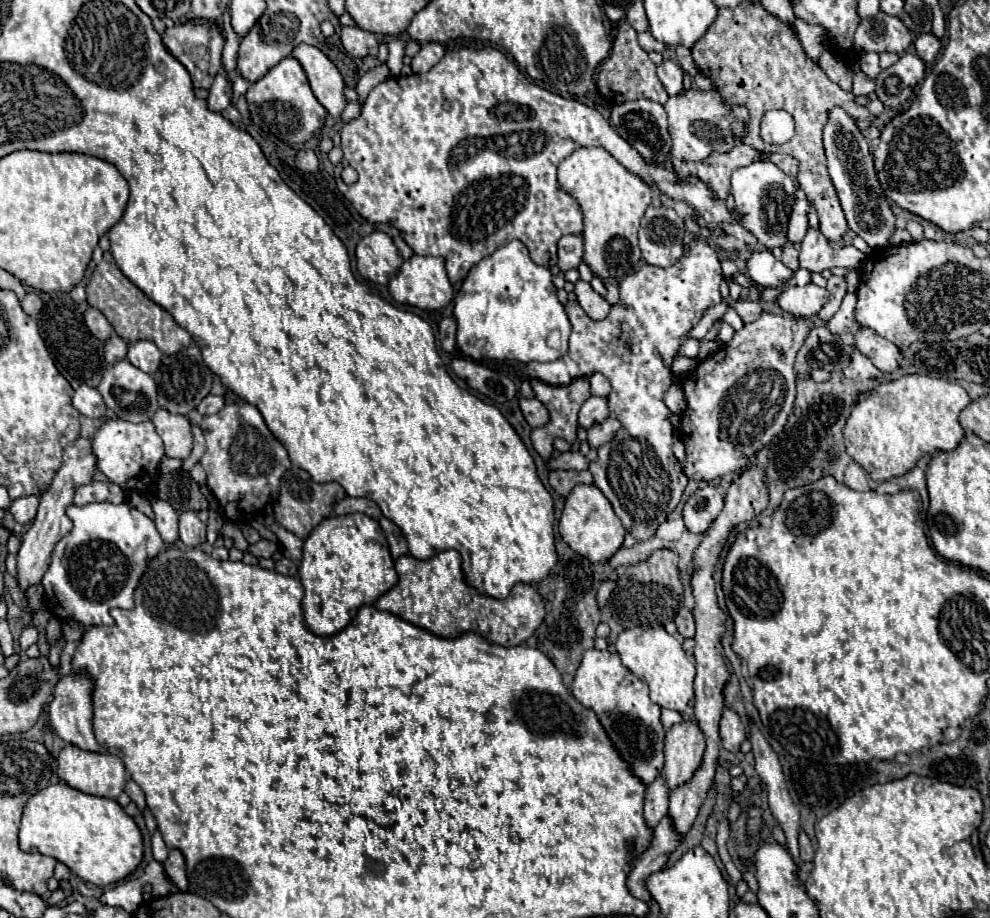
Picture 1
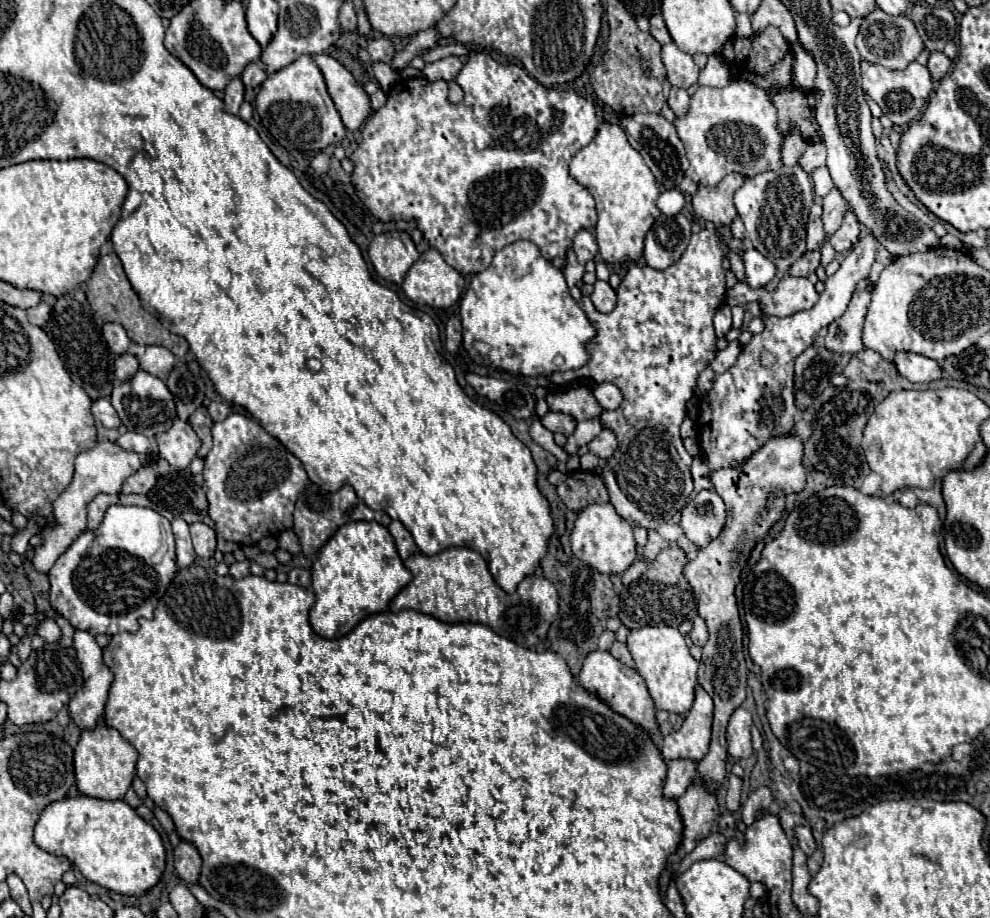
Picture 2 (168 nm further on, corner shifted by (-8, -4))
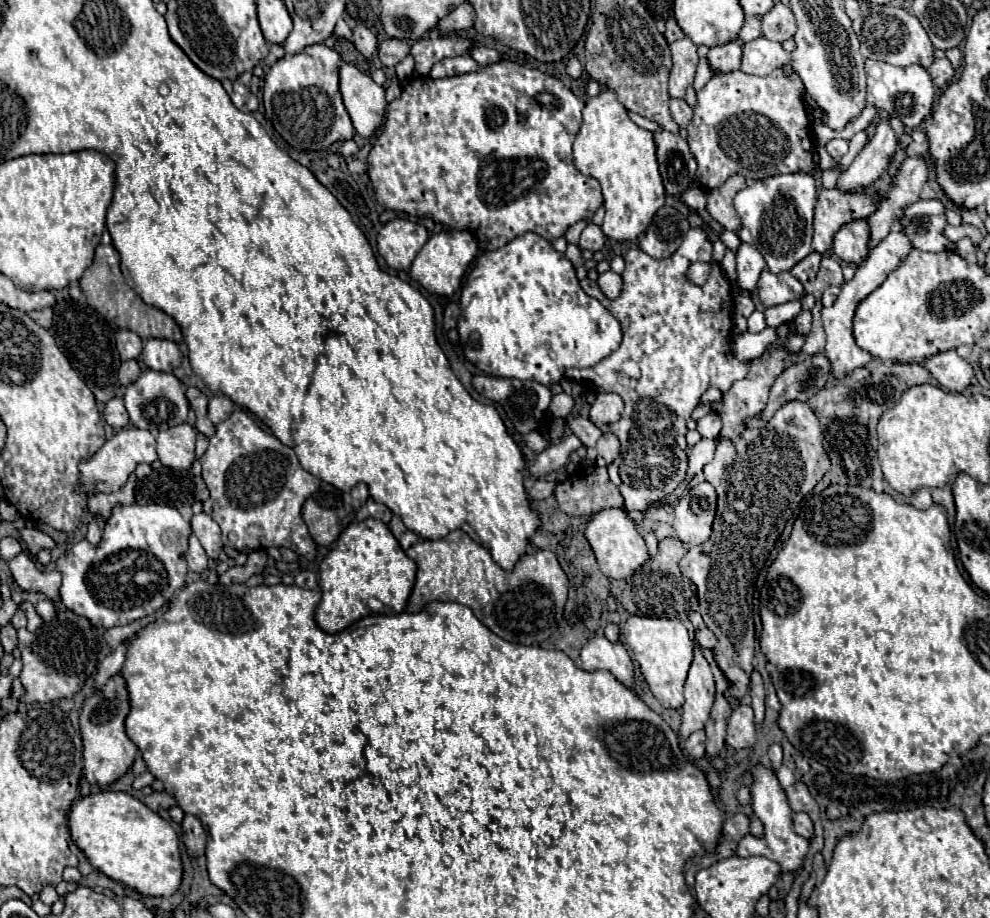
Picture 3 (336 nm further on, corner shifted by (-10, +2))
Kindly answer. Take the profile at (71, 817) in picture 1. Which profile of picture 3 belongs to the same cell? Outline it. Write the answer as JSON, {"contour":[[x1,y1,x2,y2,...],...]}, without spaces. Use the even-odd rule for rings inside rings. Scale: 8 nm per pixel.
{"contour":[[101,791,75,801,67,813,73,843,109,879,145,897,173,895,181,885,181,855,173,827,129,793]]}

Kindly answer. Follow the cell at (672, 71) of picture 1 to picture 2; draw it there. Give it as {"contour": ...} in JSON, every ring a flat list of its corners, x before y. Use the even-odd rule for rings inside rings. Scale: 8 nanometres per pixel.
{"contour":[[671,87,669,91,669,101,667,101,669,109,677,115,677,117,683,117,689,109,689,95,685,89,677,89,677,87]]}

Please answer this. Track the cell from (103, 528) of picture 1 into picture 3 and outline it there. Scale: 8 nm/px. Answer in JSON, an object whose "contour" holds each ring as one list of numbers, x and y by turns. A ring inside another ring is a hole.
{"contour":[[117,503,97,545,83,539,55,561,55,569,63,575,63,605,105,629,159,611,185,583,187,563,183,553,189,533,191,525,173,507]]}

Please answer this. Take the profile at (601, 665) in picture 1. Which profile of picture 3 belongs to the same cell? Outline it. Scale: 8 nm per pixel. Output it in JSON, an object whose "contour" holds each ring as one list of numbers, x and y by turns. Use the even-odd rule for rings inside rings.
{"contour":[[605,637,591,639,581,649,581,669,583,671,609,671,619,683,633,689,635,685,635,667,621,643,611,643]]}

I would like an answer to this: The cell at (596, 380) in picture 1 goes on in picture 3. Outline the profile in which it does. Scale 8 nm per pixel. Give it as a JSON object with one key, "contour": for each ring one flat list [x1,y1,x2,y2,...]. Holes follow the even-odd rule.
{"contour":[[599,393,593,407,591,407,591,415,589,419,595,425,609,425,613,421,617,421,623,413,623,399,617,393]]}

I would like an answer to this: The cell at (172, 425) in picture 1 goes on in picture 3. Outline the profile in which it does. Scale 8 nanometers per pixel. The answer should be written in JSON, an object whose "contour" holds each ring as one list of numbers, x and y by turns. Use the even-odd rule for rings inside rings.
{"contour":[[189,423,169,427,157,437,157,455,165,467,189,469,195,459,197,429]]}

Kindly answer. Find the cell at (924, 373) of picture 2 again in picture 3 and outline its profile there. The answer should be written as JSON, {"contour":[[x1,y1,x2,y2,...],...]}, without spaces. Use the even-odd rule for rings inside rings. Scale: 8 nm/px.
{"contour":[[943,351,921,361,921,365,947,389,963,391,971,385,973,367,963,361,955,351]]}

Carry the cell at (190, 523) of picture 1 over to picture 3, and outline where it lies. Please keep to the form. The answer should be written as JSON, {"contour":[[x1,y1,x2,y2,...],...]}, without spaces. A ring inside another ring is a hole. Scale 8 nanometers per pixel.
{"contour":[[199,513,199,515,193,515,191,529,199,537,199,541,201,541,203,549,207,551,207,555,211,559,215,559,221,553,221,547,223,547,219,525,207,513]]}

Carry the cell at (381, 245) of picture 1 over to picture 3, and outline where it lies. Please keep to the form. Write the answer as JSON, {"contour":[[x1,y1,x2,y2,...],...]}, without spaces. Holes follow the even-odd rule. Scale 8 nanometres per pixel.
{"contour":[[393,219,383,225,377,235,377,251,391,269,409,271,415,255,427,243,429,233,425,227,407,219]]}

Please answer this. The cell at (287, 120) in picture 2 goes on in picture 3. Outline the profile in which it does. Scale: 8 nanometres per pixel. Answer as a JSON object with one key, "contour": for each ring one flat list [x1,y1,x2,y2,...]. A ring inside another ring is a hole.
{"contour":[[311,45,297,55,279,59,265,75,263,103,265,117,295,149,321,151,335,141,345,141,355,135,339,93,339,53,327,45]]}

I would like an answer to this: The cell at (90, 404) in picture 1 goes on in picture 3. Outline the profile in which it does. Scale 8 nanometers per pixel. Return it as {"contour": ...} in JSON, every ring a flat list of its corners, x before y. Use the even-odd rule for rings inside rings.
{"contour":[[113,397,103,409,103,417,113,429,123,429,129,423,129,415,127,415,127,411,123,407,123,399]]}

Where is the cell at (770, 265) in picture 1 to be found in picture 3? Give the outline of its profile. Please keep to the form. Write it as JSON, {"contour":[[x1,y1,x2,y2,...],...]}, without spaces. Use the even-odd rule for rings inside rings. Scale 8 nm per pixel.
{"contour":[[741,243,737,249,737,283,741,285,741,289,753,291,761,271,767,267,763,255,759,255,759,251,749,245,749,243]]}

